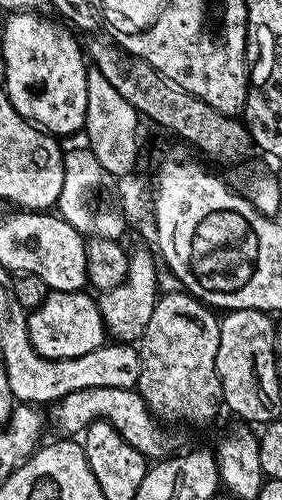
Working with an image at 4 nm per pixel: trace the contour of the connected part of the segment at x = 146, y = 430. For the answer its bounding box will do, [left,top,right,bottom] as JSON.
[49,387,180,461]

